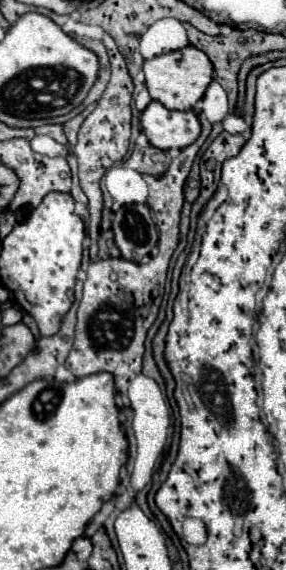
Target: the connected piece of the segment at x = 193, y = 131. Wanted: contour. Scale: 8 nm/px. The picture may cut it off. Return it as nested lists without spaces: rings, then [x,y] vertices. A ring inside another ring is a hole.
[[[151,101],[147,105],[141,115],[141,125],[149,143],[163,151],[173,147],[183,149],[201,133],[199,119],[193,111],[171,111],[159,101]]]

